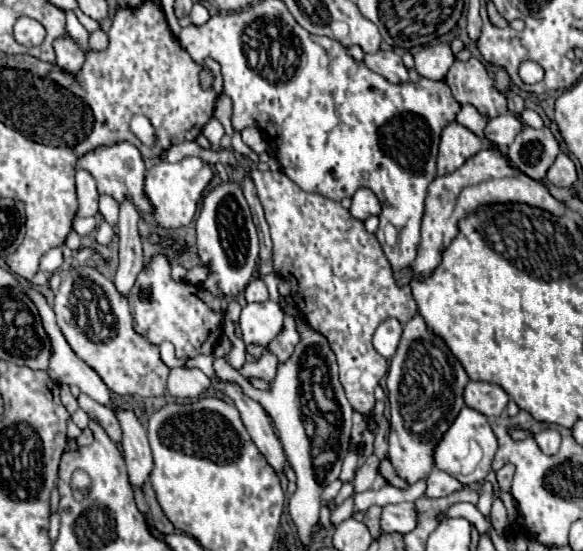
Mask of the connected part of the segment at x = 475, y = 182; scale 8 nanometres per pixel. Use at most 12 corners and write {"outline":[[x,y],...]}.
{"outline":[[494,149],[426,195],[414,277],[438,267],[456,225],[482,203],[566,207]]}

